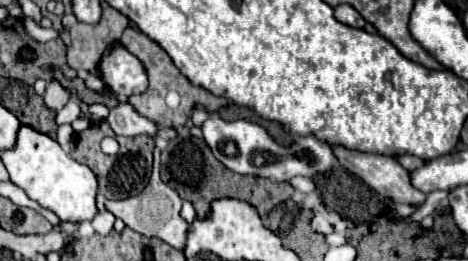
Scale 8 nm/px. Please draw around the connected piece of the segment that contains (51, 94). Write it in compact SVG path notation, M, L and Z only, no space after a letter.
M49 81L47 91L43 95L43 101L51 111L61 111L69 101L69 93L57 81Z

